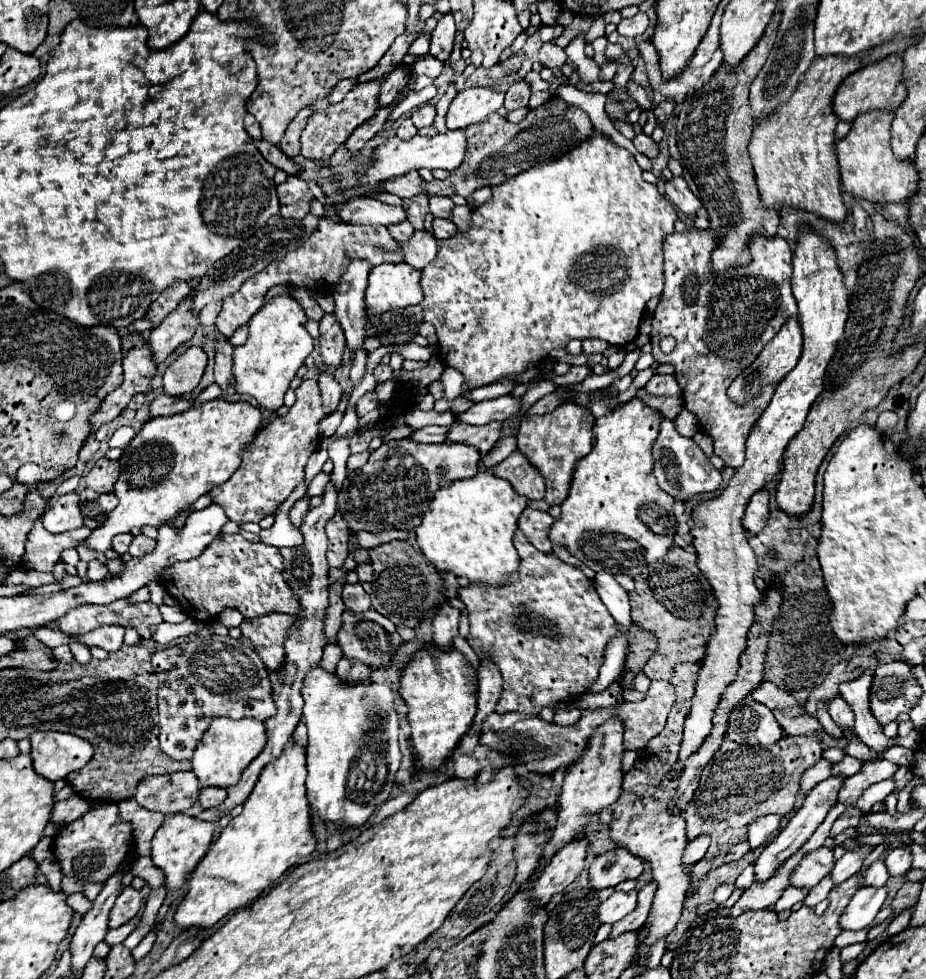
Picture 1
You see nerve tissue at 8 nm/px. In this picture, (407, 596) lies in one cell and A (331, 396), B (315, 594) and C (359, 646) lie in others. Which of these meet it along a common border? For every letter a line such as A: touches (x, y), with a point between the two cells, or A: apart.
A: apart
B: apart
C: touches (385, 616)

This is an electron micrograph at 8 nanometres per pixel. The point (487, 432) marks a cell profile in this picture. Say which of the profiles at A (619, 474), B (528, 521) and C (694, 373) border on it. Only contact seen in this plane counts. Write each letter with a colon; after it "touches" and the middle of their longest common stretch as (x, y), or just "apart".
A: apart
B: apart
C: apart

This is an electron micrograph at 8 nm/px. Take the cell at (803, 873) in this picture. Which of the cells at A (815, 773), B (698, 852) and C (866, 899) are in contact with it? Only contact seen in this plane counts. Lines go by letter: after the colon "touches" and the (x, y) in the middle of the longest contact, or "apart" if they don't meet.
A: apart
B: apart
C: apart

